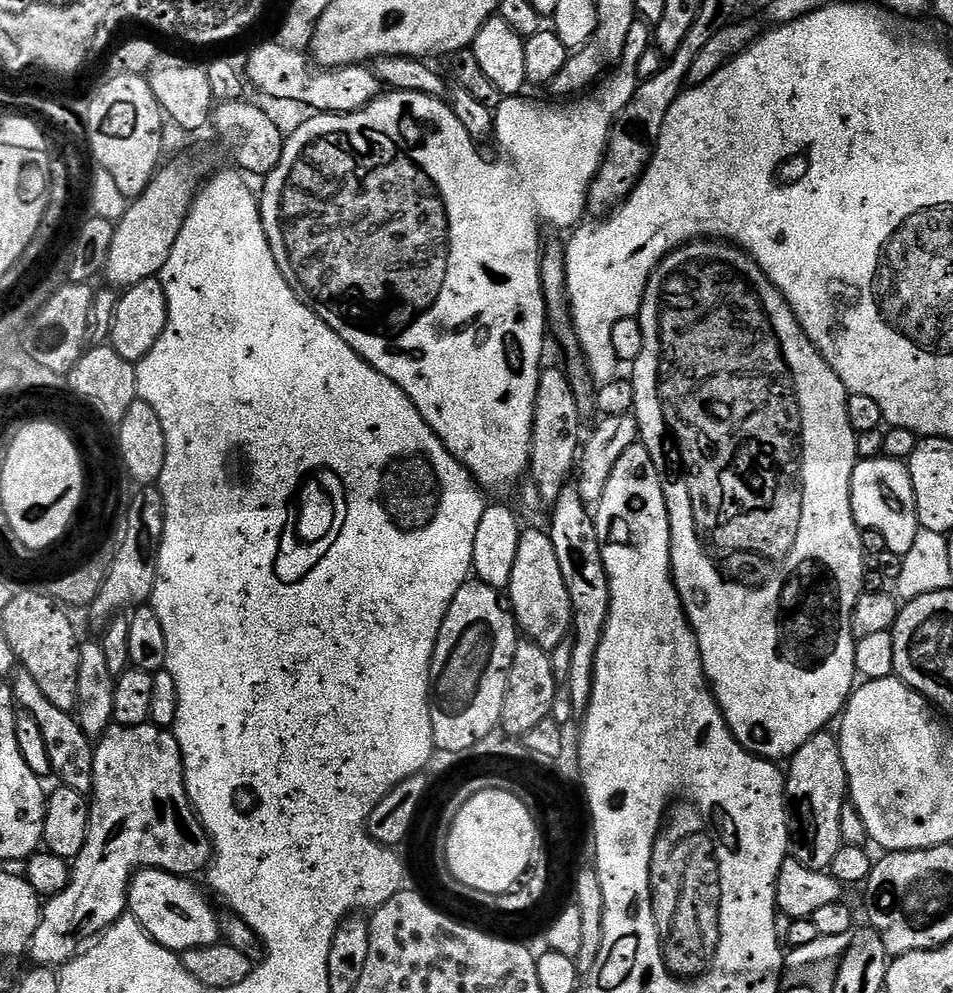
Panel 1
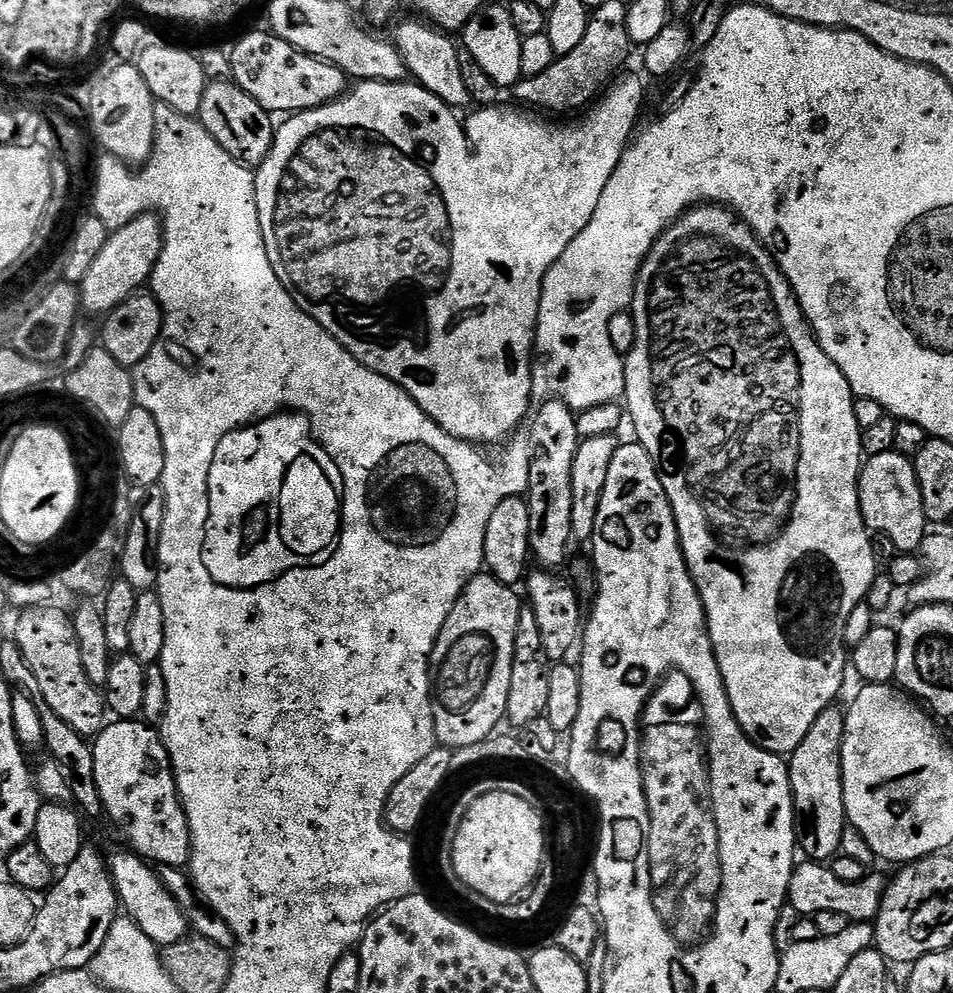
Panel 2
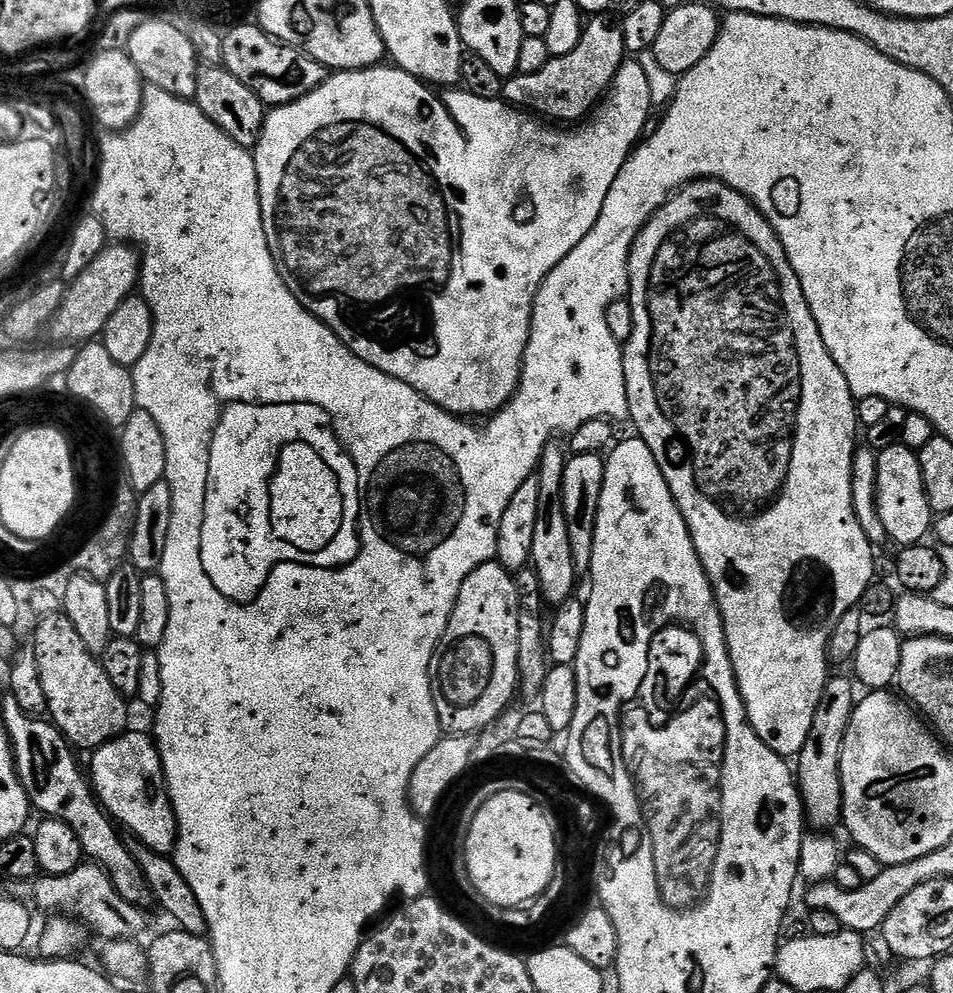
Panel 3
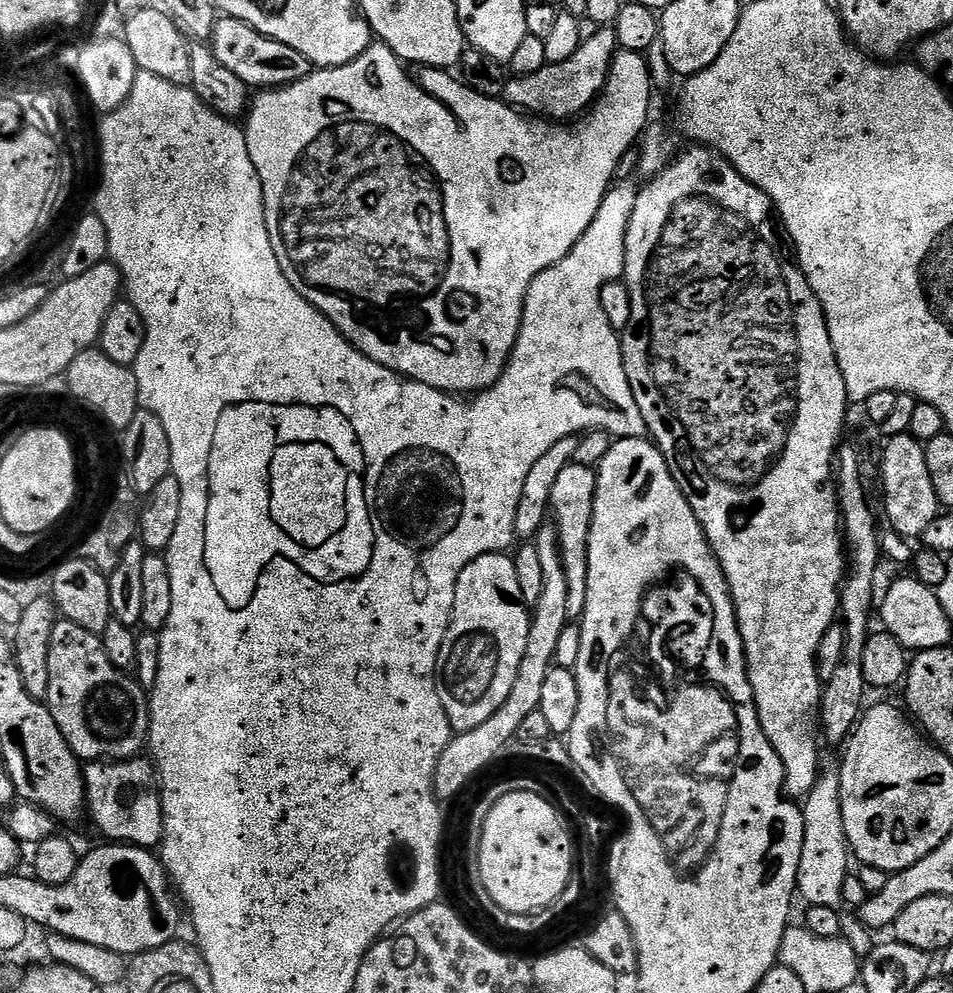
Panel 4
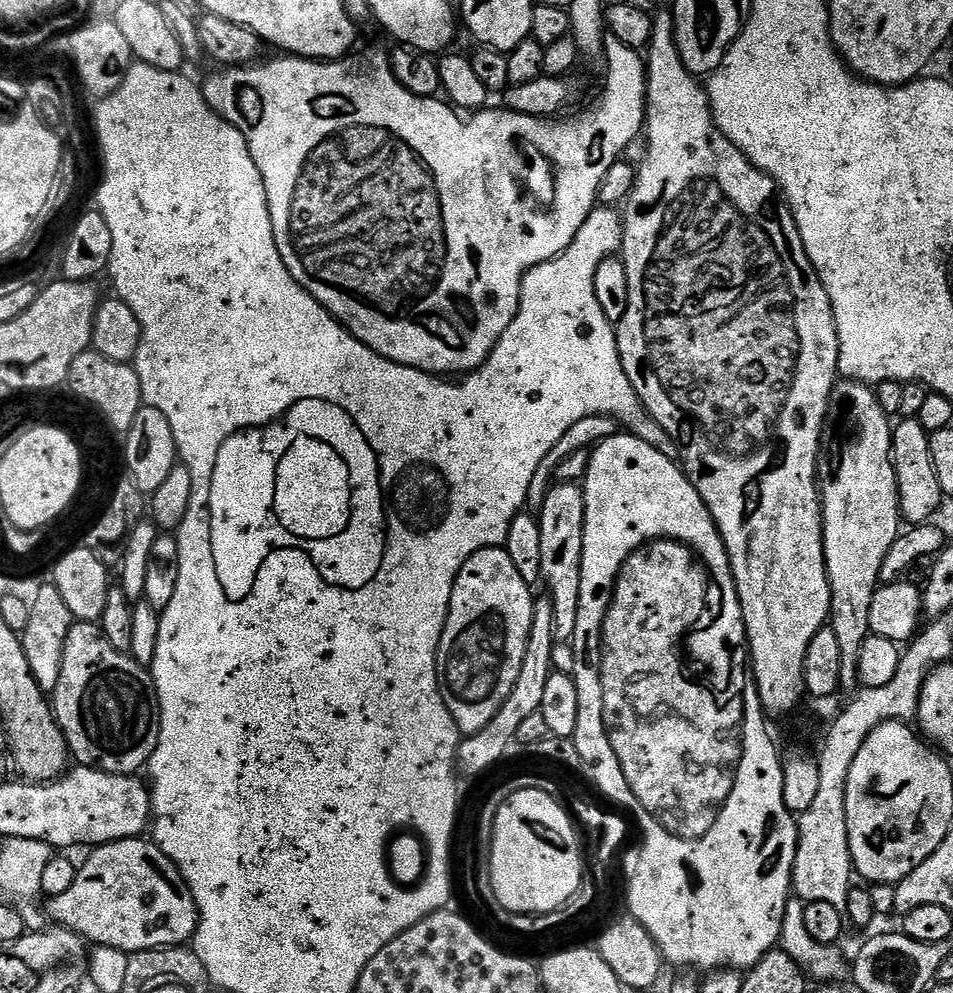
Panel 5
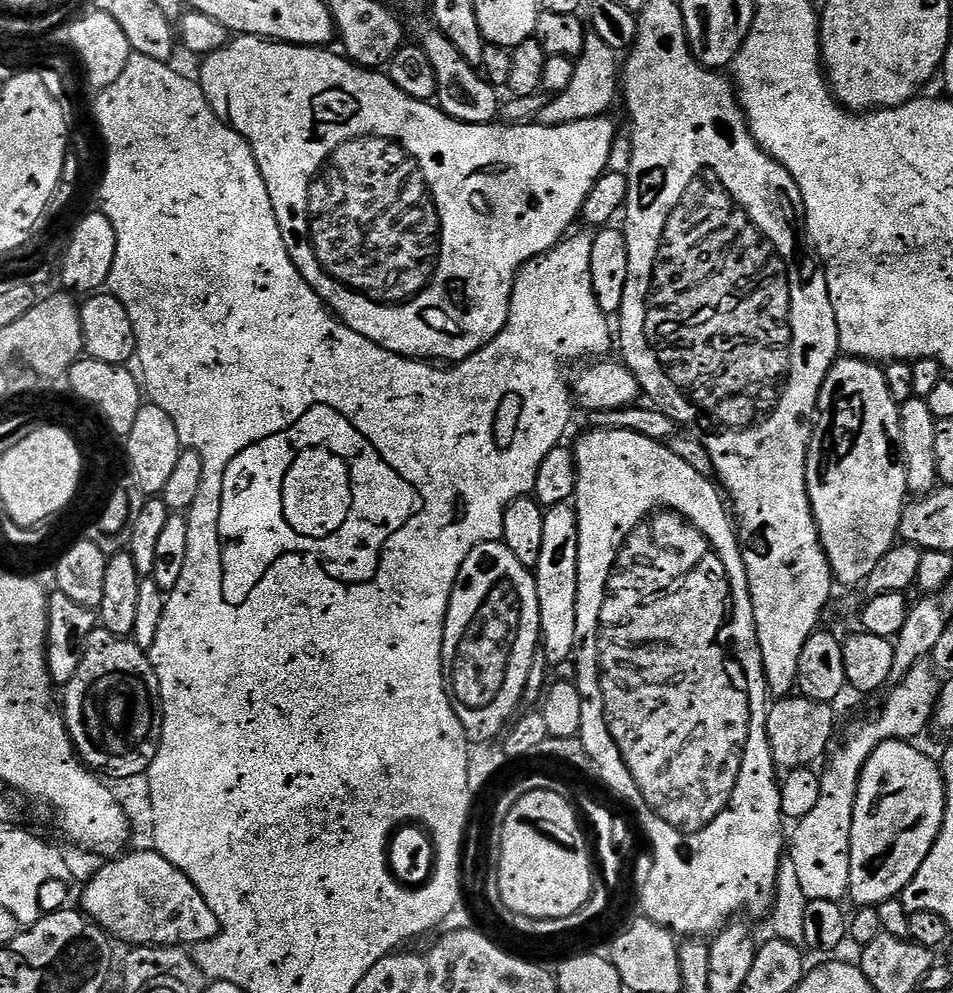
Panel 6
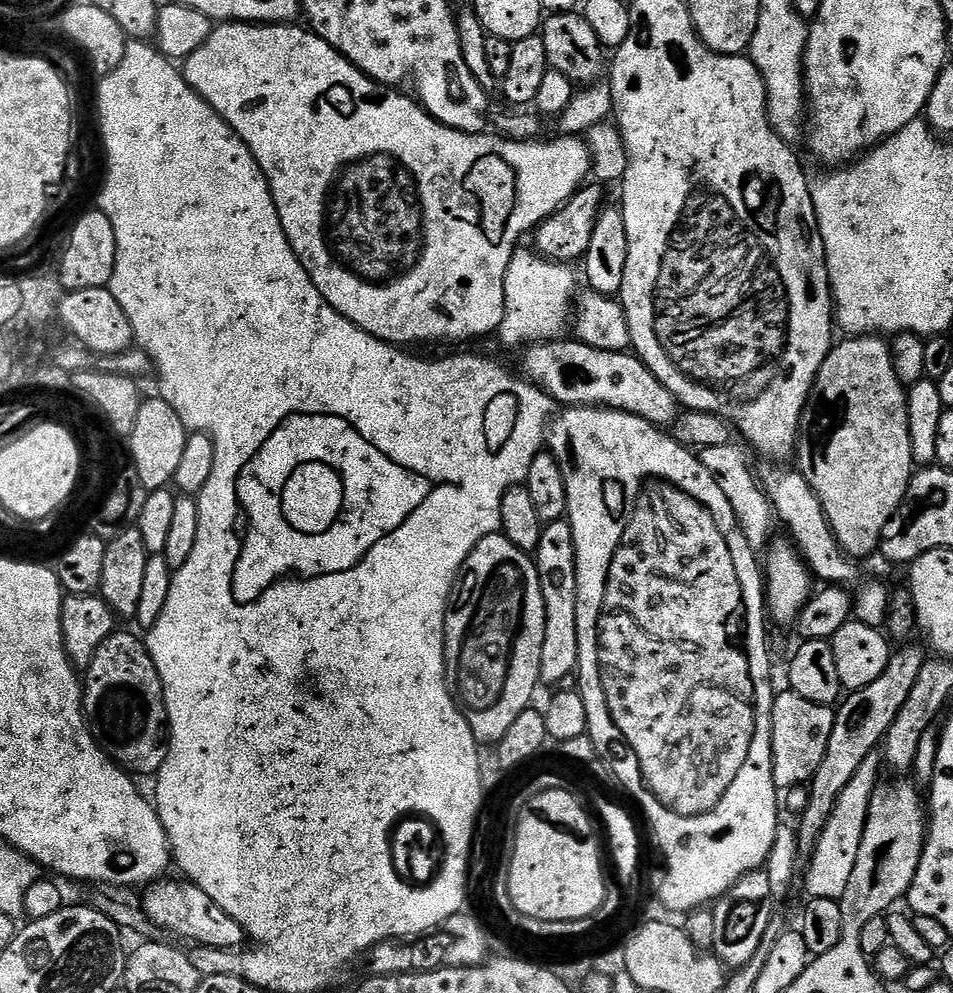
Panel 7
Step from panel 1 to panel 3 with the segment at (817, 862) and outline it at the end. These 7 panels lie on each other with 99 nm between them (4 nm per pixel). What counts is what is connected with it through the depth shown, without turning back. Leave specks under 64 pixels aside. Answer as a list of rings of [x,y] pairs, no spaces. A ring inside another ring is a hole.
[[[829,675],[822,690],[822,698],[818,698],[818,710],[814,710],[814,722],[806,737],[806,746],[802,746],[799,756],[794,760],[794,775],[798,781],[800,800],[804,804],[804,814],[807,823],[811,827],[813,824],[816,830],[832,830],[828,828],[841,823],[844,811],[844,791],[840,781],[842,742],[846,738],[846,730],[858,699],[857,685],[853,677],[848,676]]]

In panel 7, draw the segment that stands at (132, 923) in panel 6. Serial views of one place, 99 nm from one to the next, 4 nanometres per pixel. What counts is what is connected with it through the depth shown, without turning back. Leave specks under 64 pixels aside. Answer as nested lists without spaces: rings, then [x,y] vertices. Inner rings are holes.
[[[161,879],[153,883],[147,889],[148,892],[142,901],[145,916],[151,924],[157,924],[159,928],[165,928],[173,937],[182,936],[186,940],[196,940],[197,945],[206,948],[218,948],[221,950],[236,950],[245,943],[246,937],[242,926],[210,898],[200,887],[191,882],[179,884],[176,880]]]

